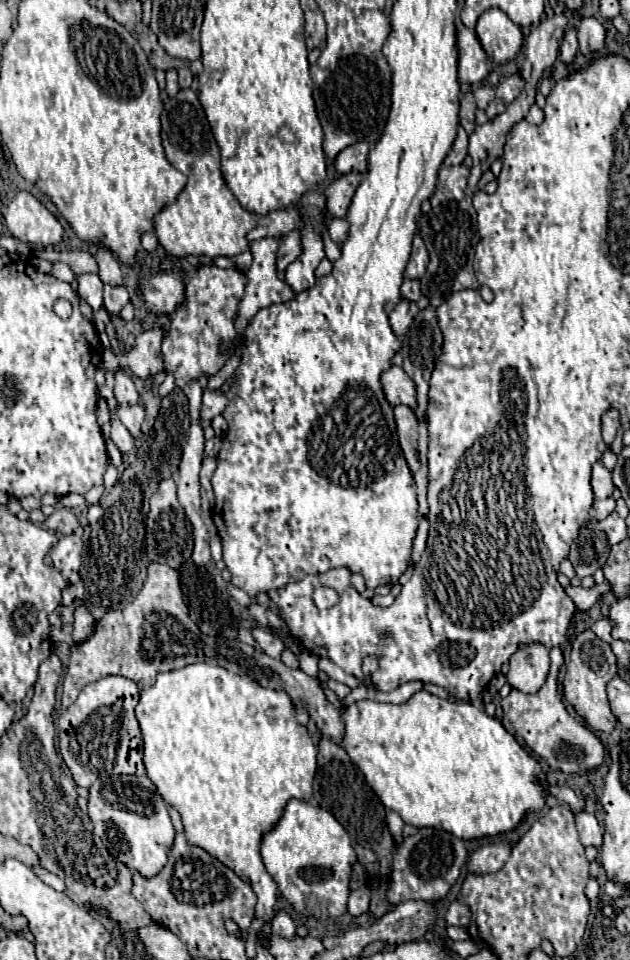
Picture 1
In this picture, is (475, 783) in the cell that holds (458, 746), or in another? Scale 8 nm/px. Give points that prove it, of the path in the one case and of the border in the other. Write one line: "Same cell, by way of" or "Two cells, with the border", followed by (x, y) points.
Same cell, by way of (481, 756)

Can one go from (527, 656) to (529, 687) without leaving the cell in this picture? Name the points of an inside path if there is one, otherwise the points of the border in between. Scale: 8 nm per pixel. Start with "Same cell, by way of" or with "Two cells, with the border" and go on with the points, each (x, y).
Same cell, by way of (530, 679)

